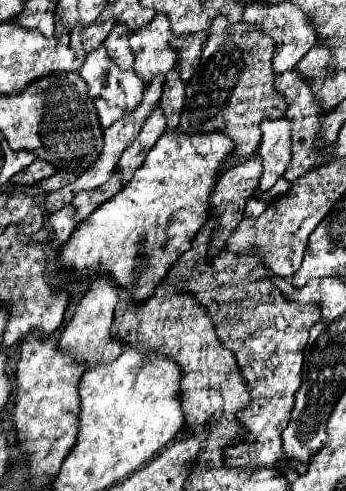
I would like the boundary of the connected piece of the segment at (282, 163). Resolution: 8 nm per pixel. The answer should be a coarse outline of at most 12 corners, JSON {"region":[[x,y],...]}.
{"region":[[288,119],[264,121],[258,149],[264,171],[258,191],[268,191],[290,159]]}

